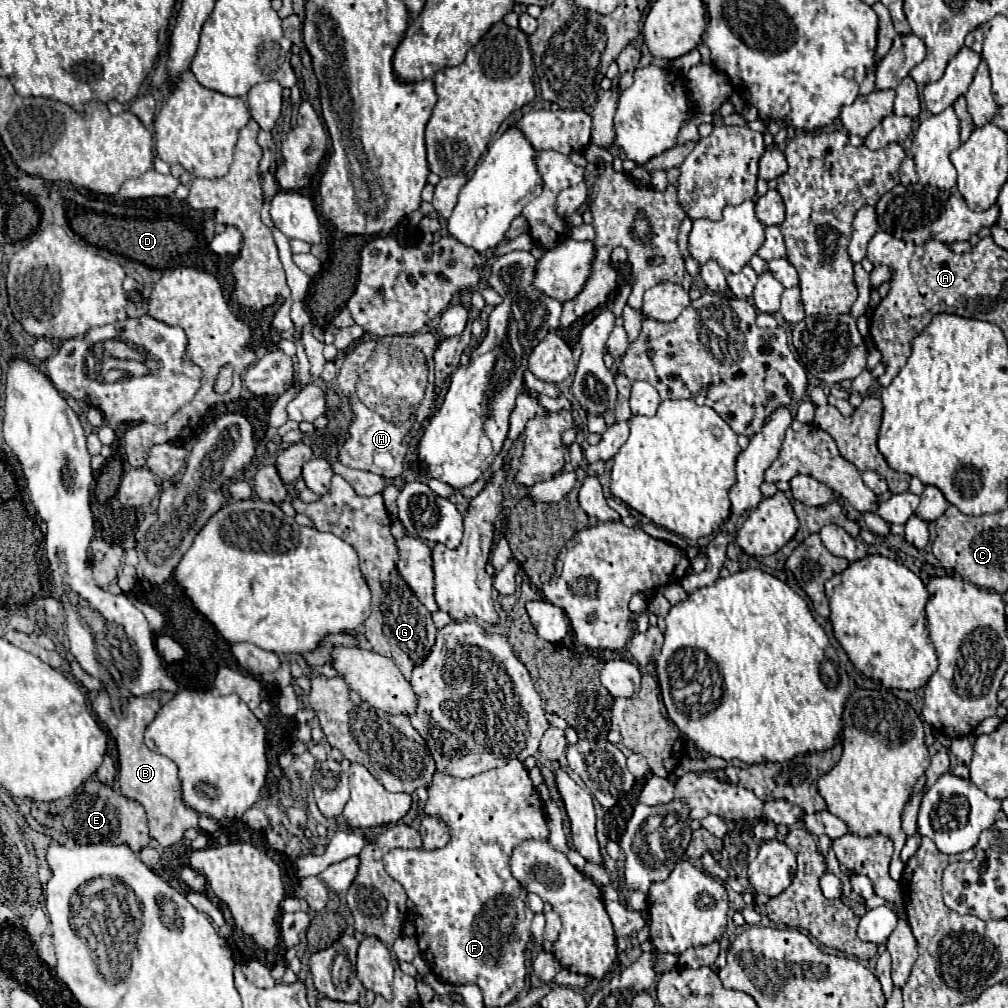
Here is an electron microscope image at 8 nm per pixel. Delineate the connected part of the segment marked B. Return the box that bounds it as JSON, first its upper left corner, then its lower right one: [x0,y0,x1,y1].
[92,684,198,848]

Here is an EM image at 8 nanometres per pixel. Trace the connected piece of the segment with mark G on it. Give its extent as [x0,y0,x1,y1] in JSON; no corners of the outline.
[292,476,436,680]

